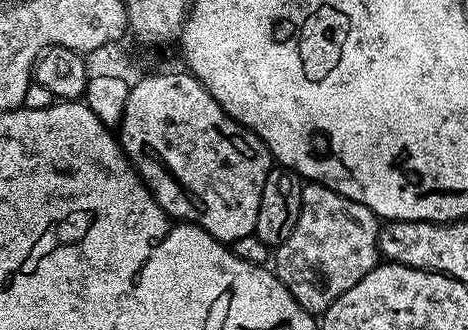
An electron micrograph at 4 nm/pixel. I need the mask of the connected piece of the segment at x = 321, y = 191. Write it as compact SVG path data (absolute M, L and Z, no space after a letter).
M316 181L302 186L301 199L296 227L276 248L273 269L298 304L310 313L323 313L378 264L381 223L370 218L368 228L357 221L341 194Z

